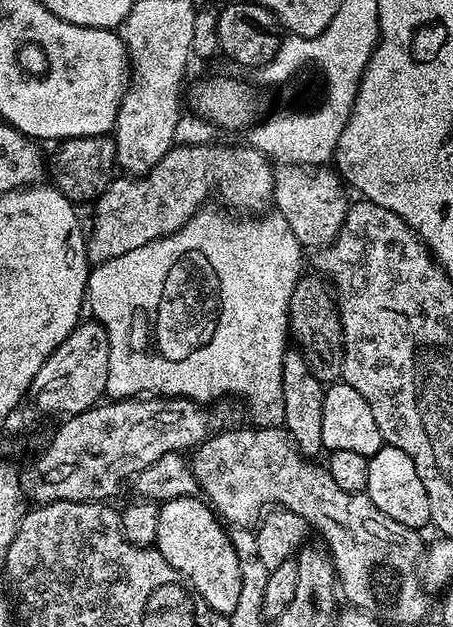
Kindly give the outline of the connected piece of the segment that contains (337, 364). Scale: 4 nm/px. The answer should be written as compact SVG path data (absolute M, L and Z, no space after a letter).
M302 275L300 282L291 290L289 303L289 331L292 339L297 340L296 347L303 354L311 374L328 386L341 380L343 358L345 357L345 339L341 329L341 315L337 313L337 302L326 277Z

